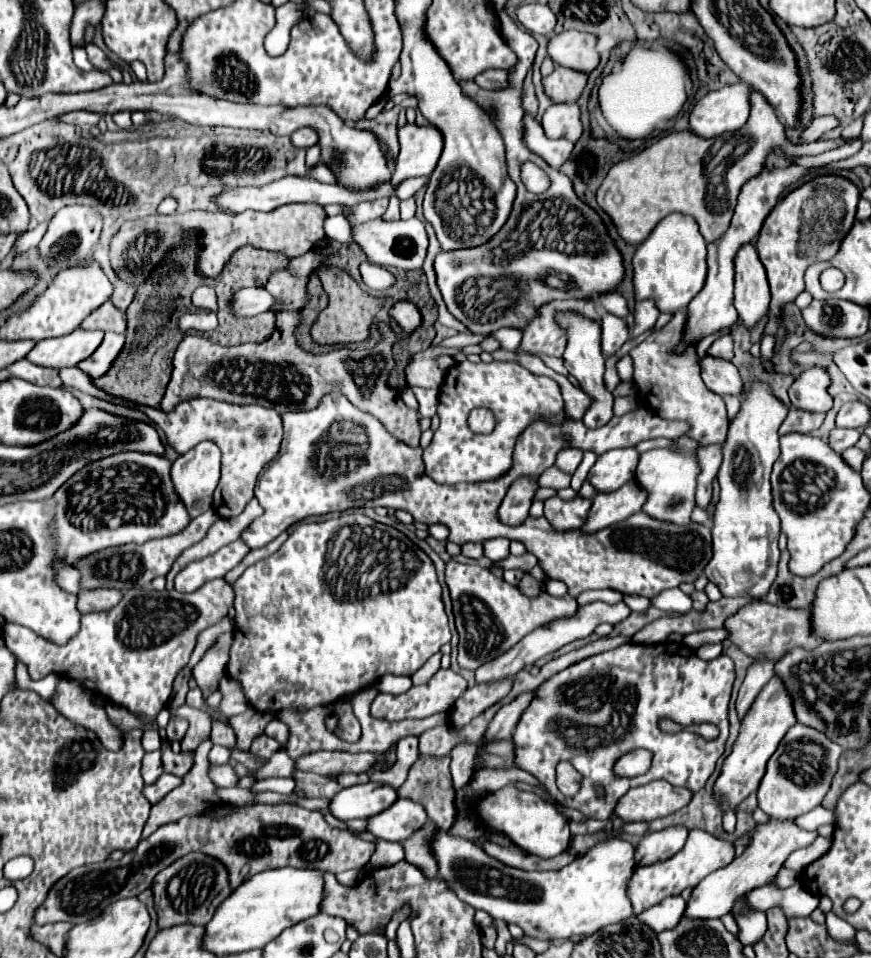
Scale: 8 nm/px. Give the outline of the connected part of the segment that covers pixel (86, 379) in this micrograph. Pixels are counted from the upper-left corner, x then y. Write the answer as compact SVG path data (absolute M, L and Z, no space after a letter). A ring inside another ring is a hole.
M62 368L62 370L58 370L58 372L60 372L60 380L62 380L62 386L64 386L64 388L76 388L76 390L82 390L82 392L94 396L94 398L100 398L100 400L110 400L110 402L116 400L114 396L110 396L110 394L98 390L98 388L92 384L90 376L82 374L78 368Z

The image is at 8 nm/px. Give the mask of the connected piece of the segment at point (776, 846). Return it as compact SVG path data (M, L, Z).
M770 818L764 824L756 824L752 840L748 844L748 848L744 850L742 856L738 856L734 862L730 862L728 866L714 870L706 880L702 880L694 892L692 898L688 900L686 906L686 916L690 918L720 918L724 914L728 914L734 906L734 900L758 886L770 884L778 870L782 868L784 860L788 858L790 852L808 846L810 842L814 842L818 834L816 832L806 832L802 830L796 820L778 820L778 818Z

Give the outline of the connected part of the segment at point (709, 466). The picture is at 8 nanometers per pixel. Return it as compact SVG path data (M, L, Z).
M710 444L710 446L698 446L694 450L694 458L700 466L698 474L698 486L696 486L696 504L706 508L712 498L712 482L716 478L716 472L722 464L722 446Z

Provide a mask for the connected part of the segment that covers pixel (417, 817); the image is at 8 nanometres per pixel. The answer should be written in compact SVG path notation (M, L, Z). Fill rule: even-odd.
M398 798L388 810L366 820L366 830L376 838L402 842L428 820L424 808L412 800Z

